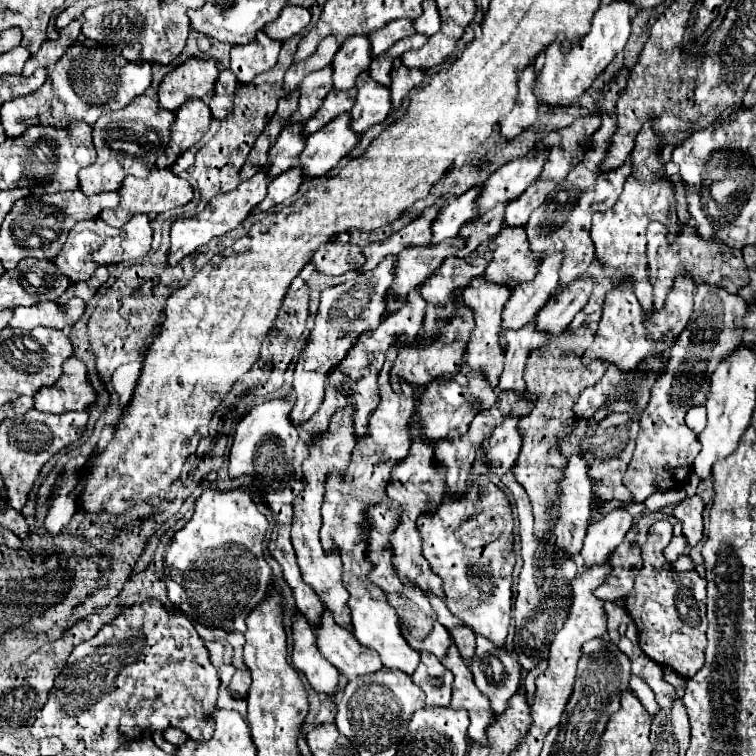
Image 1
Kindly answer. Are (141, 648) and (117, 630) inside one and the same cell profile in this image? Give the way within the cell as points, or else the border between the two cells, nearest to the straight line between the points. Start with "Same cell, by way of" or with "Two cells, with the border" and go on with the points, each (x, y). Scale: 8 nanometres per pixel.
Same cell, by way of (125, 646)

